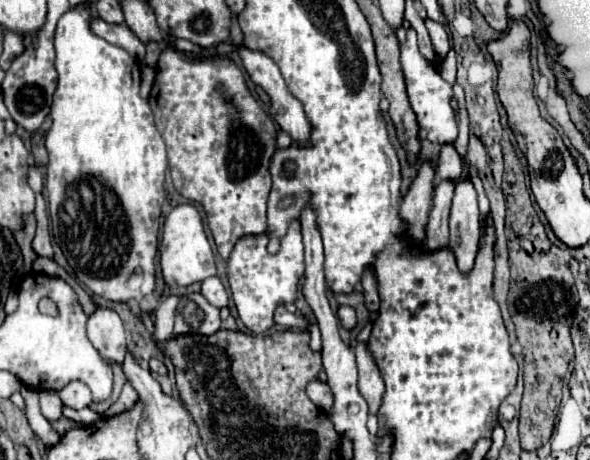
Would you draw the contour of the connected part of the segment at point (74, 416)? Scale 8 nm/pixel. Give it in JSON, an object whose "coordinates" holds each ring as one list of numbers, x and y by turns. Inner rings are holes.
{"coordinates":[[63,406,63,415,76,423,80,423,81,426,91,426,91,424,94,424,100,419,99,414,89,407,77,411,70,407]]}

